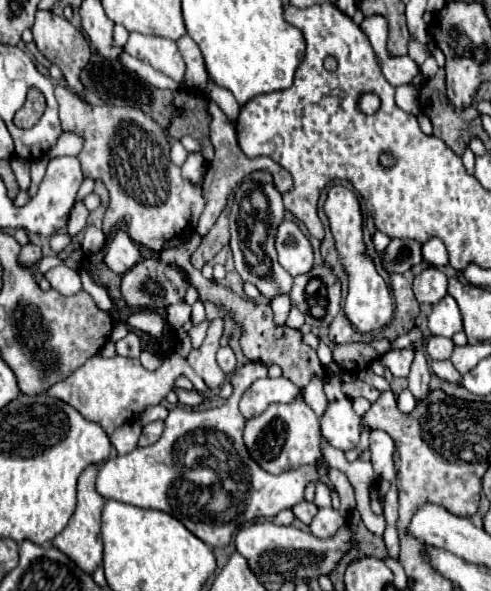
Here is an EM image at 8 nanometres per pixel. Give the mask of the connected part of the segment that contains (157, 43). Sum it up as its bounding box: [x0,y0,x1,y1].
[123,33,185,83]

